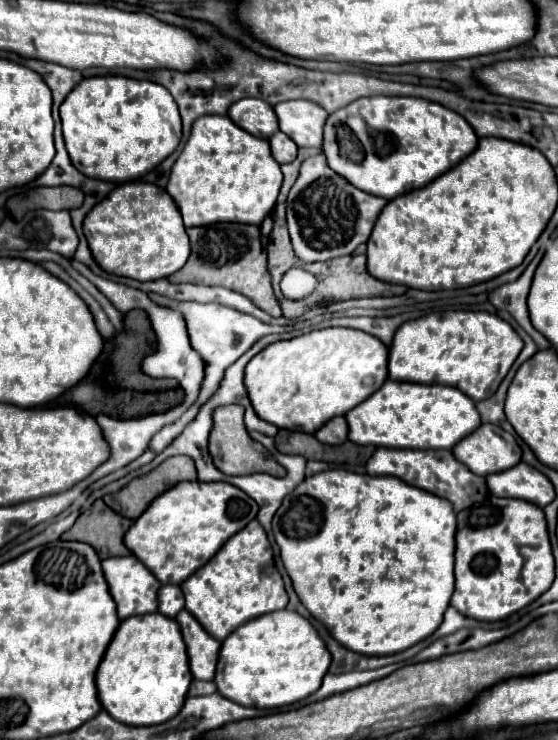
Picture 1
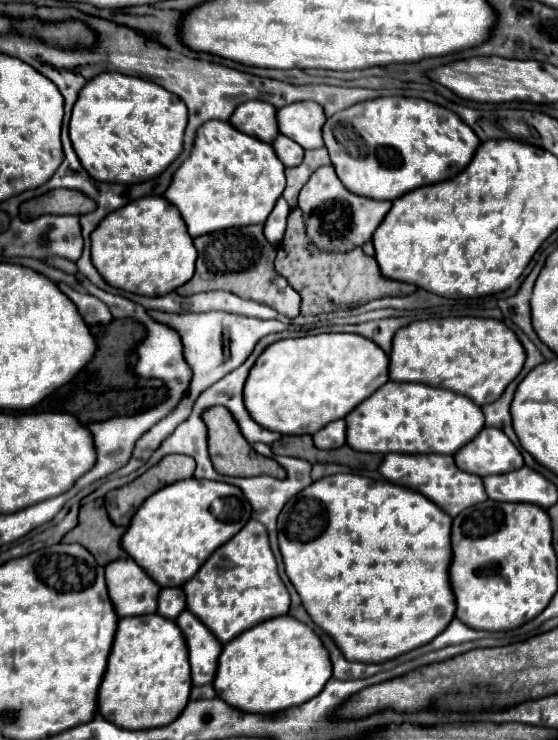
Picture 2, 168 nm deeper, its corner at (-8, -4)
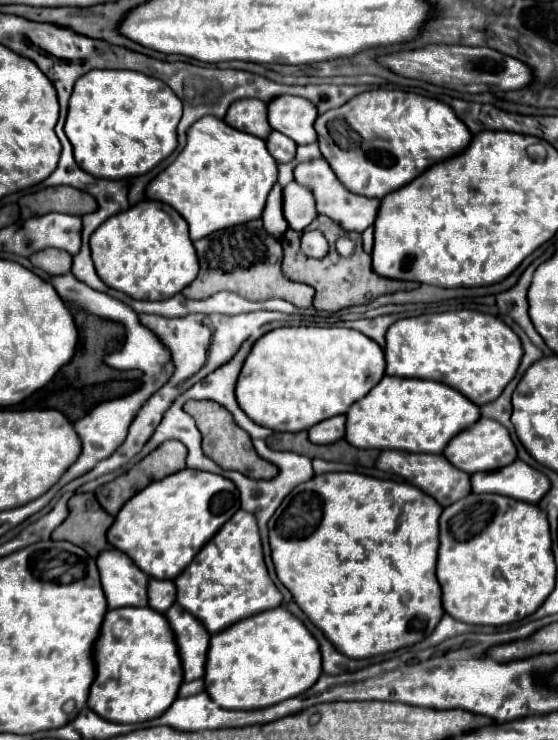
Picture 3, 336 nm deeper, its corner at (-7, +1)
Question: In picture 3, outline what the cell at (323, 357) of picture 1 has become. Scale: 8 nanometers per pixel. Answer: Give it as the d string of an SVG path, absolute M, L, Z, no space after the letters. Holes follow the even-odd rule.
M281 327L263 335L251 349L241 375L237 379L237 401L239 407L255 423L269 427L273 431L305 431L319 421L335 415L347 413L347 409L367 395L377 381L385 375L385 355L383 349L353 329L341 327Z

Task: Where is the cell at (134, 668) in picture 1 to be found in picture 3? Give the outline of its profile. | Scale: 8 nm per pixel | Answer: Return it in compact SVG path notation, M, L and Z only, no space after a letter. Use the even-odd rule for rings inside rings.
M121 607L105 615L95 647L97 677L87 705L113 723L143 723L161 717L177 699L183 683L177 641L165 623L165 615L151 607Z

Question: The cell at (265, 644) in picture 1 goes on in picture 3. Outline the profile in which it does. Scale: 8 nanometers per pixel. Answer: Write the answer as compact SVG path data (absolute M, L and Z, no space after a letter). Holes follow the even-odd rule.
M277 607L271 611L265 611L261 615L253 615L249 619L243 619L243 623L235 623L235 627L229 627L217 635L211 635L209 645L209 659L205 665L205 687L211 699L225 709L263 709L271 707L275 703L281 703L285 699L291 699L293 695L305 693L323 673L323 659L319 651L319 643L311 635L311 631L285 607Z

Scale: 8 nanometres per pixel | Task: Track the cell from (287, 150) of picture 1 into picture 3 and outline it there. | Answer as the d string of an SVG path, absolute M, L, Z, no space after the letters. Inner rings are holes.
M271 131L271 135L267 137L267 149L275 157L277 163L289 163L293 161L297 143L279 131Z

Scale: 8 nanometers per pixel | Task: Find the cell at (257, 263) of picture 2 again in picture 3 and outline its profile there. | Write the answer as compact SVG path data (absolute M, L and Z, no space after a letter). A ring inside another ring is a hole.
M261 219L229 227L225 231L215 231L215 233L207 235L207 237L195 241L193 245L197 249L197 257L199 257L201 269L199 269L197 279L181 291L185 297L189 297L189 299L205 299L205 297L209 297L209 295L213 295L217 291L233 291L233 293L249 299L249 301L265 301L265 299L279 297L279 299L285 299L285 301L293 303L295 307L311 307L311 299L313 299L315 289L305 285L305 283L295 283L295 281L287 279L281 273L281 257L283 257L281 243L263 229Z

